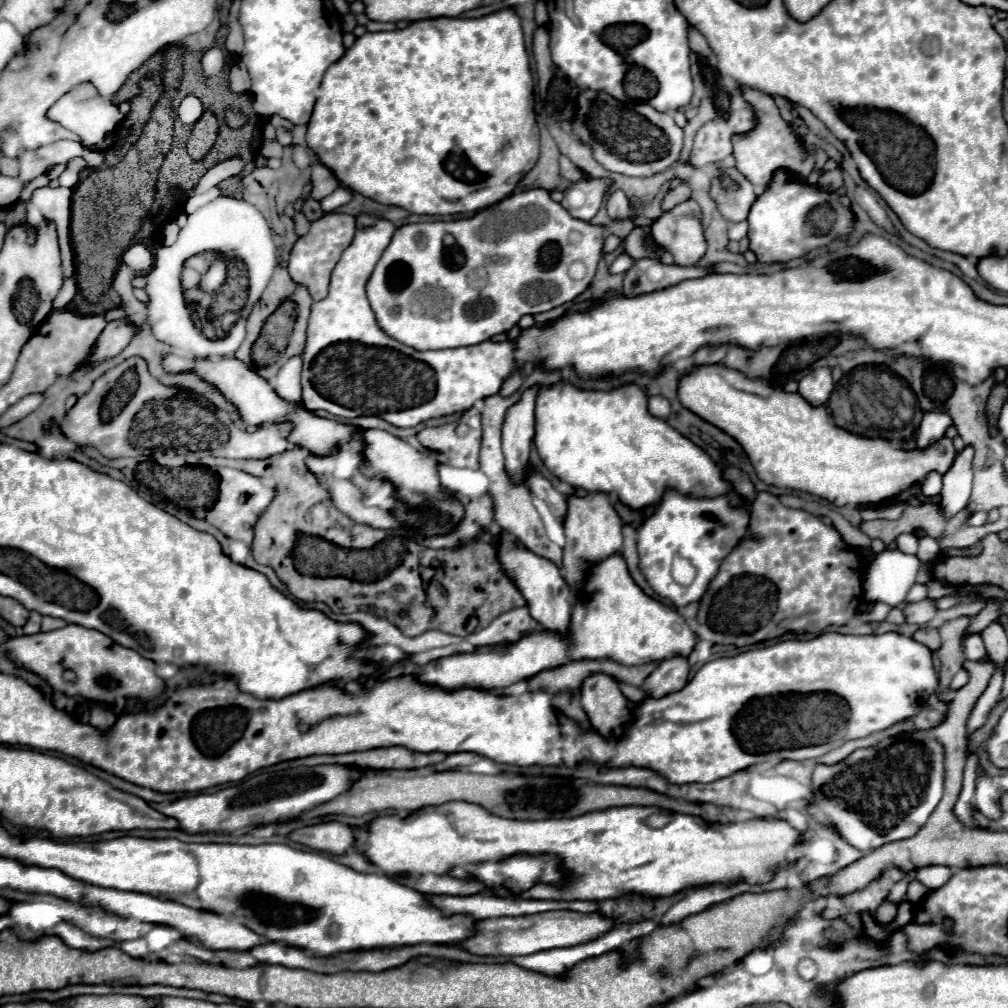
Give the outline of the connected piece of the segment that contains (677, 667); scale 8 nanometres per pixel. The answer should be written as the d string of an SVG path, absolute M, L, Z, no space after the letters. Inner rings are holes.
M684 656L662 660L660 666L646 680L646 694L660 698L668 692L680 690L688 680L688 668L688 658Z

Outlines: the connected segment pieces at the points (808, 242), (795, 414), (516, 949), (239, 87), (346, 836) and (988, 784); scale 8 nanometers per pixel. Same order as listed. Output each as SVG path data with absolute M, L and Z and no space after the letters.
M776 170L772 180L766 184L766 188L758 194L756 202L750 208L748 214L748 240L750 240L750 250L756 254L758 262L790 262L800 256L806 256L814 248L830 246L832 242L822 242L822 236L816 234L806 234L806 218L808 212L820 204L828 206L840 206L836 210L836 240L850 234L854 228L854 212L850 208L848 196L836 194L834 190L822 190L820 186L810 186L800 180L786 180L786 170Z
M702 364L694 366L690 372L682 374L678 382L678 398L684 408L700 416L702 420L714 424L728 436L732 436L748 454L756 474L766 484L774 484L778 488L792 488L810 492L814 496L826 498L836 506L846 504L878 504L898 496L900 492L912 488L914 484L922 484L930 472L944 474L954 460L954 446L950 438L940 438L926 448L902 450L892 446L888 438L866 438L846 428L840 428L832 422L828 408L824 404L814 406L808 404L798 392L784 392L782 388L770 386L764 378L748 378L734 368L726 368L722 364Z
M558 910L558 912L542 912L530 916L516 916L516 918L490 918L478 920L478 934L470 936L468 940L460 942L462 948L476 952L476 954L504 954L504 956L520 956L520 954L534 954L540 950L552 948L568 948L592 942L614 928L616 920L606 914L580 914L572 910Z
M242 62L232 64L232 68L230 68L230 88L232 88L232 92L238 92L238 94L248 92L248 88L250 88L250 78L248 78Z
M318 822L310 826L296 828L286 836L292 842L308 846L312 850L324 850L330 854L342 854L356 844L356 830L340 822Z
M978 768L974 798L976 798L976 808L984 816L988 816L988 818L1000 818L1000 806L998 806L1000 790L992 786L992 778L982 768Z

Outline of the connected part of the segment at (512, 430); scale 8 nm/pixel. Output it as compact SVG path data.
M530 386L522 392L520 400L506 412L502 426L502 452L506 458L506 470L514 482L526 480L526 464L530 444L534 438L534 400L538 386Z

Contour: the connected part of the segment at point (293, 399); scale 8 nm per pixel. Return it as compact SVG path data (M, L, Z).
M296 356L288 360L280 372L270 380L276 394L286 400L288 404L302 406L302 390L300 390L300 368L302 368L302 358Z

